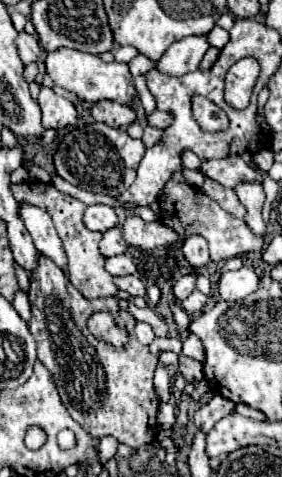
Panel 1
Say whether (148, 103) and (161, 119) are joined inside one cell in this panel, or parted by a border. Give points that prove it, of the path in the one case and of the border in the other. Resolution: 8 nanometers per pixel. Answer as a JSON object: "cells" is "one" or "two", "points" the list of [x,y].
{"cells":"two","points":[[148,118],[157,108]]}

